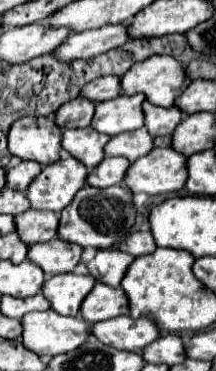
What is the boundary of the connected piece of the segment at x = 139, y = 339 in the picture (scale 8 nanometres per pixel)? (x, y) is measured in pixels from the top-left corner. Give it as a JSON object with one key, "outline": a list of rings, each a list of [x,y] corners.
{"outline":[[[118,316],[112,320],[92,324],[92,334],[106,346],[130,352],[142,352],[160,336],[160,328],[152,320],[134,320],[130,316]]]}

